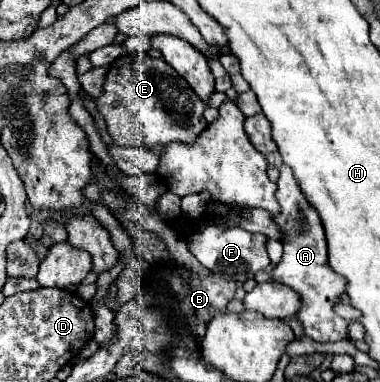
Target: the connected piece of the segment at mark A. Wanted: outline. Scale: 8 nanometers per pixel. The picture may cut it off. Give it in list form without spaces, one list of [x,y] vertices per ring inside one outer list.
[[[276,154],[266,156],[270,164],[280,166],[280,180],[278,180],[278,190],[276,190],[276,200],[282,206],[282,214],[276,216],[274,220],[278,222],[284,238],[284,256],[280,264],[274,266],[272,270],[272,280],[291,286],[302,300],[302,310],[298,312],[298,318],[302,320],[304,334],[316,342],[336,342],[348,338],[348,322],[338,316],[336,322],[336,312],[334,306],[340,302],[340,296],[346,292],[346,278],[336,274],[330,264],[328,264],[328,252],[326,252],[326,236],[324,228],[320,222],[318,212],[310,206],[310,202],[304,198],[292,168],[282,164],[282,160]]]

